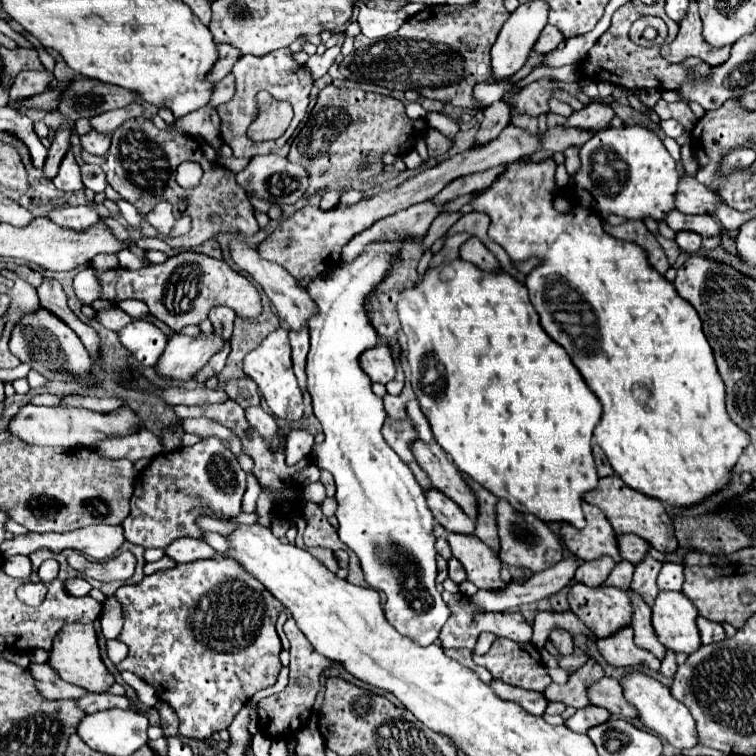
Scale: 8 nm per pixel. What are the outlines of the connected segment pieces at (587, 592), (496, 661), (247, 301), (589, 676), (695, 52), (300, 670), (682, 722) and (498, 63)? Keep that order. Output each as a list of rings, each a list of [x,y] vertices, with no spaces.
[[[582,583],[572,585],[568,603],[598,639],[610,637],[632,623],[632,601],[626,591],[616,587],[586,587]]]
[[[498,637],[486,655],[474,655],[474,663],[486,667],[494,679],[522,689],[544,691],[552,683],[532,643],[526,645]]]
[[[182,253],[170,257],[166,263],[150,265],[140,271],[130,269],[110,269],[96,271],[100,283],[100,299],[118,303],[124,299],[144,301],[150,315],[166,323],[172,331],[180,333],[186,325],[198,325],[208,317],[208,311],[216,305],[226,305],[240,317],[257,317],[262,312],[261,298],[257,289],[244,275],[238,275],[220,259],[206,257],[200,253]]]
[[[588,659],[586,665],[582,669],[578,669],[576,673],[570,675],[568,683],[564,685],[556,685],[552,683],[544,695],[550,699],[550,701],[562,701],[564,705],[570,705],[570,707],[586,707],[590,705],[590,699],[588,699],[588,687],[592,683],[596,683],[598,679],[604,677],[604,671],[602,667],[594,661],[594,659]]]
[[[692,1],[688,7],[688,13],[680,21],[680,31],[678,31],[676,39],[672,43],[662,45],[662,55],[670,63],[682,63],[688,57],[698,57],[704,63],[708,63],[710,67],[718,67],[718,65],[726,63],[726,59],[730,55],[730,47],[712,51],[712,47],[704,45],[698,7],[696,7],[696,1]]]
[[[292,617],[284,623],[284,633],[290,641],[290,683],[282,693],[270,695],[258,703],[260,729],[264,733],[276,735],[276,737],[288,737],[288,735],[294,735],[296,731],[300,731],[300,727],[306,727],[310,713],[312,713],[316,693],[320,689],[320,675],[328,665],[332,665],[330,659],[324,659],[320,653],[316,653],[312,649],[306,635],[298,629],[298,625]]]
[[[634,671],[634,673],[630,673],[630,675],[626,675],[622,679],[622,687],[624,687],[624,697],[638,709],[640,721],[650,731],[654,731],[656,735],[660,735],[662,739],[666,739],[670,745],[674,745],[678,749],[684,749],[684,747],[690,749],[690,747],[696,747],[700,743],[694,717],[690,715],[686,705],[682,705],[680,701],[676,701],[670,695],[670,689],[666,685],[658,683],[656,679],[648,677],[648,675],[640,673],[640,671]]]
[[[528,3],[528,5],[520,5],[504,23],[496,43],[492,45],[492,83],[496,81],[506,81],[510,79],[514,73],[518,73],[524,63],[530,57],[530,51],[540,35],[540,31],[546,25],[546,17],[548,17],[548,7],[544,7],[544,3]]]

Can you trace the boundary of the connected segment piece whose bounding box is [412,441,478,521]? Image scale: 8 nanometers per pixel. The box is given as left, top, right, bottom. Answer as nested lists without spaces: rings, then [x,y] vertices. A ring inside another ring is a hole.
[[[416,441],[412,445],[412,451],[416,455],[418,465],[430,475],[432,485],[438,491],[442,491],[446,497],[450,497],[456,505],[460,505],[460,509],[472,521],[476,521],[476,517],[478,517],[476,495],[472,493],[466,479],[456,471],[456,467],[452,467],[452,463],[444,455],[444,451],[440,451],[440,447],[430,447],[424,441]]]

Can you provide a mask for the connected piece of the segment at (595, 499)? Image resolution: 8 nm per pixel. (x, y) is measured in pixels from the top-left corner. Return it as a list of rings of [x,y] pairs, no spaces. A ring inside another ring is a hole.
[[[618,475],[600,479],[596,491],[588,491],[584,501],[598,507],[606,515],[606,519],[612,523],[612,527],[618,535],[626,535],[626,533],[638,535],[660,553],[672,553],[678,549],[678,541],[674,537],[674,523],[672,523],[672,517],[666,513],[664,505],[652,497],[646,497],[646,495],[626,487]]]

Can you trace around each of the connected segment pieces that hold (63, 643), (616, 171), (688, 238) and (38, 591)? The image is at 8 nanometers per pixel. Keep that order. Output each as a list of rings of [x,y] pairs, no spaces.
[[[68,623],[60,631],[60,635],[54,639],[54,649],[50,653],[48,665],[58,673],[60,679],[78,685],[90,693],[106,693],[114,685],[112,673],[106,669],[106,665],[100,659],[98,643],[96,643],[96,631],[94,627],[82,625],[82,623]]]
[[[640,125],[604,129],[592,135],[580,149],[580,169],[570,179],[574,187],[590,191],[602,217],[620,215],[624,219],[664,221],[674,209],[680,171],[664,143]]]
[[[682,231],[682,233],[676,235],[676,243],[680,245],[682,251],[686,251],[686,253],[692,255],[692,253],[696,253],[700,249],[702,237],[696,235],[696,233],[690,233],[690,231]]]
[[[24,583],[16,595],[26,605],[40,605],[44,601],[44,583]]]

